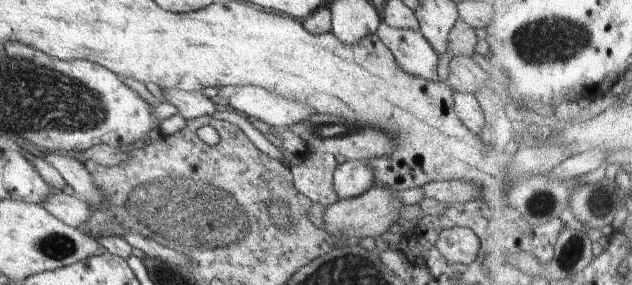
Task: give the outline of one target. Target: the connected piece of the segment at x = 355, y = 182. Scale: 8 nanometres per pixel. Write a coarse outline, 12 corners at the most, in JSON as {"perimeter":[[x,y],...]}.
{"perimeter":[[346,160],[333,175],[339,199],[376,185],[368,160]]}

